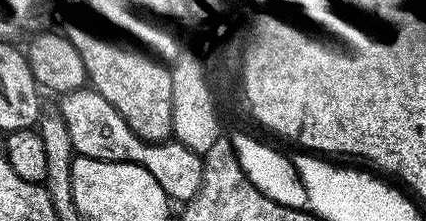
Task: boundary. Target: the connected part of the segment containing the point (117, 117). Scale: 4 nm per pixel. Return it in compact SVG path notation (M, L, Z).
M86 86L64 93L59 100L59 109L65 119L67 135L71 138L71 146L76 155L99 158L103 162L143 166L143 170L147 170L147 174L151 174L151 178L155 178L155 182L163 186L163 190L173 202L187 202L197 193L203 174L202 155L174 138L163 140L160 144L150 144L149 141L139 138L115 106L107 102L96 89Z

